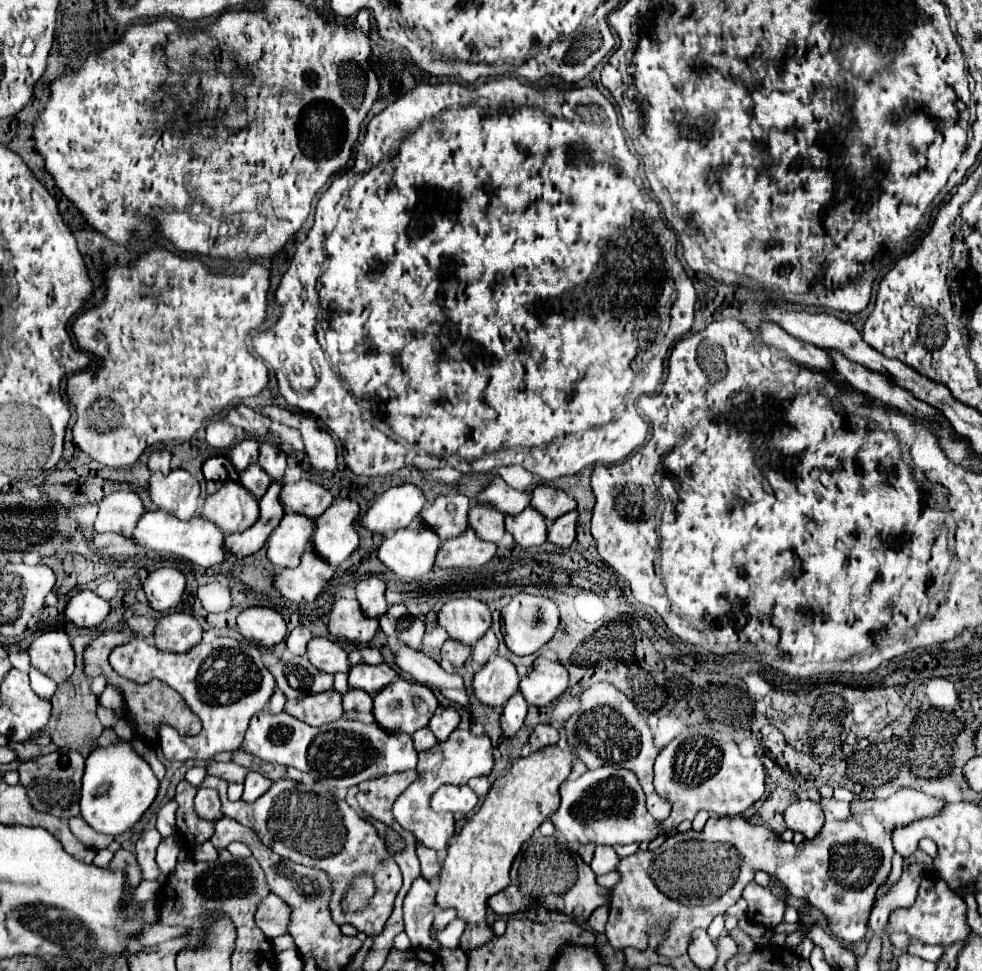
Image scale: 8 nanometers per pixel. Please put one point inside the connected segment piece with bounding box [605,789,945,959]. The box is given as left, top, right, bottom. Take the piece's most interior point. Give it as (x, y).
(693, 877)

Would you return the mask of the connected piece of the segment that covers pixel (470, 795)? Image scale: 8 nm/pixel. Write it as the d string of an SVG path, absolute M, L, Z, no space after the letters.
M445 785L431 799L433 811L451 811L451 813L463 811L463 813L469 813L469 811L475 809L475 805L477 805L477 795L467 785L463 785L463 787Z

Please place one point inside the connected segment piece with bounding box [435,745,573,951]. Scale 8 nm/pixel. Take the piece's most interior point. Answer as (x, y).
(477, 865)

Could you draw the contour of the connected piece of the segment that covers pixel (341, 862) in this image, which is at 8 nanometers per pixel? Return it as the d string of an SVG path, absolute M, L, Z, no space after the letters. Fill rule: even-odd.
M205 777L203 787L213 787L219 791L221 797L221 813L223 817L239 819L241 825L253 829L263 845L267 845L277 855L291 859L293 863L317 867L323 869L329 879L333 881L333 899L331 899L331 913L333 921L337 925L351 923L359 931L367 935L379 935L391 917L393 901L401 889L401 871L399 865L395 865L393 855L385 847L385 841L377 835L375 827L355 815L355 811L343 801L335 799L329 791L313 791L297 781L291 779L279 779L271 785L263 797L259 797L255 803L245 801L229 801L227 799L227 781L219 777ZM369 873L375 881L375 895L361 911L343 911L341 903L345 893L349 891L351 879L357 875Z

